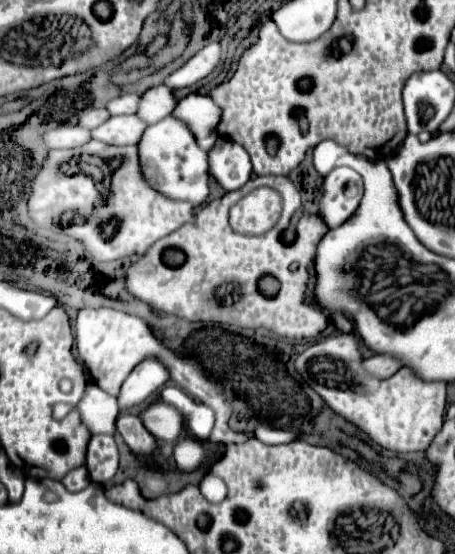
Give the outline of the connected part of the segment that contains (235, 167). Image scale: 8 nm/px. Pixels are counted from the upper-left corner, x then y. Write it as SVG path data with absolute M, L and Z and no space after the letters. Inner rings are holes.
M225 142L209 150L209 174L225 192L239 190L251 178L251 160L243 146Z

